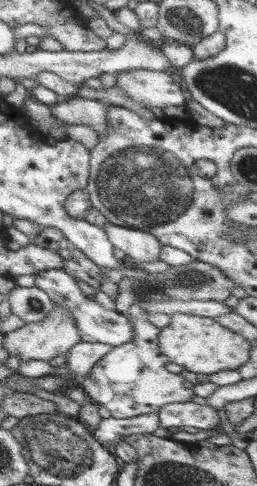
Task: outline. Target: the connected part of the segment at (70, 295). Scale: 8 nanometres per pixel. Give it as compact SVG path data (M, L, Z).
M48 269L37 272L34 275L34 286L42 289L54 304L61 304L70 311L81 342L104 343L112 348L131 341L134 329L127 317L115 310L105 310L93 299L90 300L83 296L75 284L75 280L67 275L63 269Z

